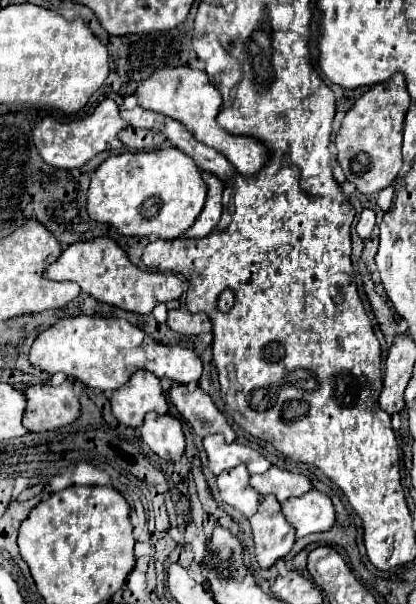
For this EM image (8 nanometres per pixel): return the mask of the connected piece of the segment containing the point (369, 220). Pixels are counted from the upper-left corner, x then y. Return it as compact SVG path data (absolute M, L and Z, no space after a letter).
M365 208L365 210L361 212L361 216L359 216L359 222L357 222L355 230L357 230L357 234L359 234L361 240L367 240L367 238L371 236L373 228L375 228L375 210Z

